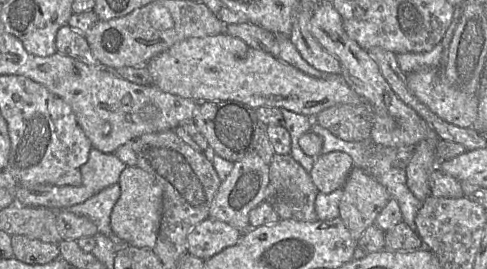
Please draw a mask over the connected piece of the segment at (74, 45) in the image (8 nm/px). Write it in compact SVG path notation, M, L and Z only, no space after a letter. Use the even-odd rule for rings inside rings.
M69 24L62 26L57 31L55 45L57 52L64 56L92 67L106 67L94 57L85 36L72 29Z

